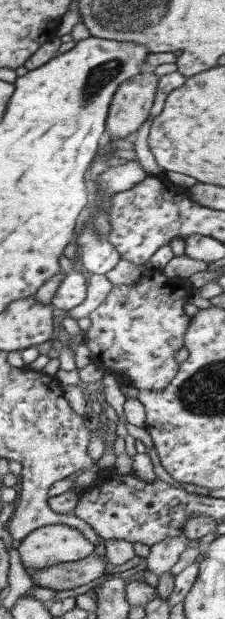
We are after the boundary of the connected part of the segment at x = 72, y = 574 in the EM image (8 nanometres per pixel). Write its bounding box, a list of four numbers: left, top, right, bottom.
[23,553,105,592]

